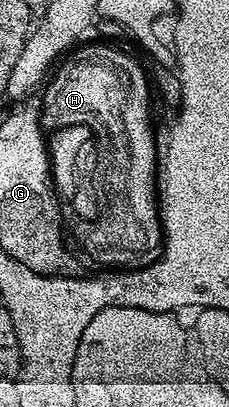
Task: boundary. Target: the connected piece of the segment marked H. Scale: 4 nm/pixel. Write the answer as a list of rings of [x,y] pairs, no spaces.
[[[112,44],[102,45],[106,46],[81,45],[63,59],[64,67],[51,75],[52,83],[43,87],[44,106],[40,110],[43,129],[53,132],[63,126],[85,125],[93,134],[148,138],[148,131],[154,128],[148,115],[149,79],[141,76],[135,62],[129,62],[131,53],[115,50]]]

